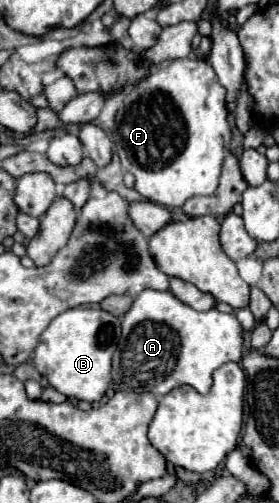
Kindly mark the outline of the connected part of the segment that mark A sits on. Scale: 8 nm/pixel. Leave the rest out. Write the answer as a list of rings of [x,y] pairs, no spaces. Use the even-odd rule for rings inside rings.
[[[145,289],[123,317],[119,351],[121,359],[113,375],[123,389],[165,395],[179,385],[191,385],[199,393],[207,393],[217,367],[227,361],[241,361],[243,327],[233,313],[195,311],[171,291]]]

